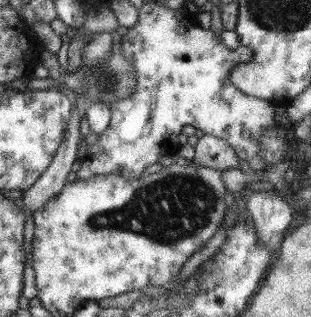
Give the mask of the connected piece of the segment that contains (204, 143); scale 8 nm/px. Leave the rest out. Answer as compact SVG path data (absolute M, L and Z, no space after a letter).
M203 134L193 139L194 156L191 161L204 167L218 169L222 172L228 168L238 168L238 158L232 147L224 140Z

